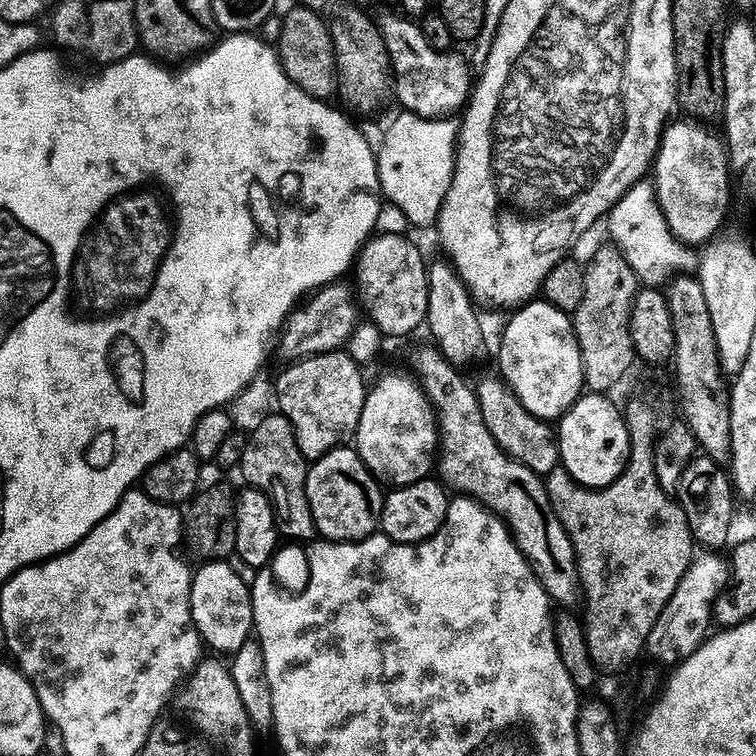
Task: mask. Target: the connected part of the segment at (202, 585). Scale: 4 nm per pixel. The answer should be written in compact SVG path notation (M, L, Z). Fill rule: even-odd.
M209 560L201 563L192 574L192 585L190 586L190 614L192 625L198 630L201 641L213 648L213 653L233 654L240 646L253 635L252 626L252 589L247 579L243 580L234 569L231 568L228 560Z

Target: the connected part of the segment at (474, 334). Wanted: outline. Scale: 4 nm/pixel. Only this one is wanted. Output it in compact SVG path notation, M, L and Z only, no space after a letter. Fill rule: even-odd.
M447 259L431 261L428 264L428 297L426 298L426 329L432 337L431 343L440 349L440 352L453 366L458 369L467 369L467 364L472 364L484 352L484 328L480 325L481 313L478 311L477 305L473 304L471 296L468 295L464 284L458 278L456 271Z

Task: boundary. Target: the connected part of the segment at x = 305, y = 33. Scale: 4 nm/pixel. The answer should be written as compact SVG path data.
M297 6L283 13L281 34L278 41L280 65L285 74L306 94L317 98L328 98L337 91L336 55L332 53L332 33L329 25L324 24L321 13L315 8Z

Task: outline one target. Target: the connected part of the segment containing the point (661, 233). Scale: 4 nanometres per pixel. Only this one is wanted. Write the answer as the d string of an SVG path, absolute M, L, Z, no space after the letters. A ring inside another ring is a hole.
M651 179L639 180L612 207L606 217L608 232L612 235L623 263L632 267L635 279L644 286L664 286L681 274L692 274L698 268L698 252L691 244L679 240L670 230L656 197L656 186Z

